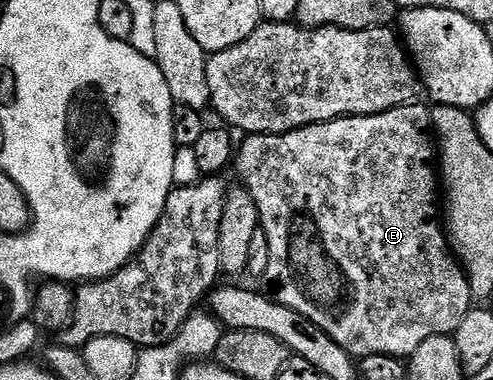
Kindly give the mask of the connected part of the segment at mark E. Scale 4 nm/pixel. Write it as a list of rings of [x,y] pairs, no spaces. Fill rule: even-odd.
[[[409,104],[399,106],[398,108],[390,108],[381,114],[358,114],[355,116],[345,116],[343,118],[335,118],[329,122],[319,122],[318,124],[310,124],[303,126],[297,130],[287,130],[284,134],[249,134],[243,140],[244,143],[239,143],[238,153],[234,158],[235,169],[240,169],[243,185],[251,190],[254,200],[258,204],[258,212],[260,213],[260,225],[266,232],[267,240],[270,243],[270,264],[263,276],[263,283],[268,284],[274,291],[272,296],[276,302],[282,304],[286,308],[294,308],[294,312],[298,312],[302,316],[306,316],[314,324],[323,326],[326,336],[330,336],[330,340],[334,340],[334,344],[342,344],[342,348],[346,348],[346,352],[352,355],[353,358],[359,360],[366,356],[374,356],[375,354],[389,354],[392,358],[401,360],[407,359],[416,351],[418,344],[422,344],[422,340],[430,340],[430,336],[435,334],[455,335],[458,324],[462,324],[462,316],[466,316],[466,312],[473,309],[474,299],[470,292],[470,284],[467,276],[464,275],[464,269],[456,261],[455,254],[452,253],[451,246],[448,245],[448,236],[445,227],[442,225],[442,194],[438,189],[438,146],[434,141],[434,131],[432,129],[432,111],[426,105]]]

